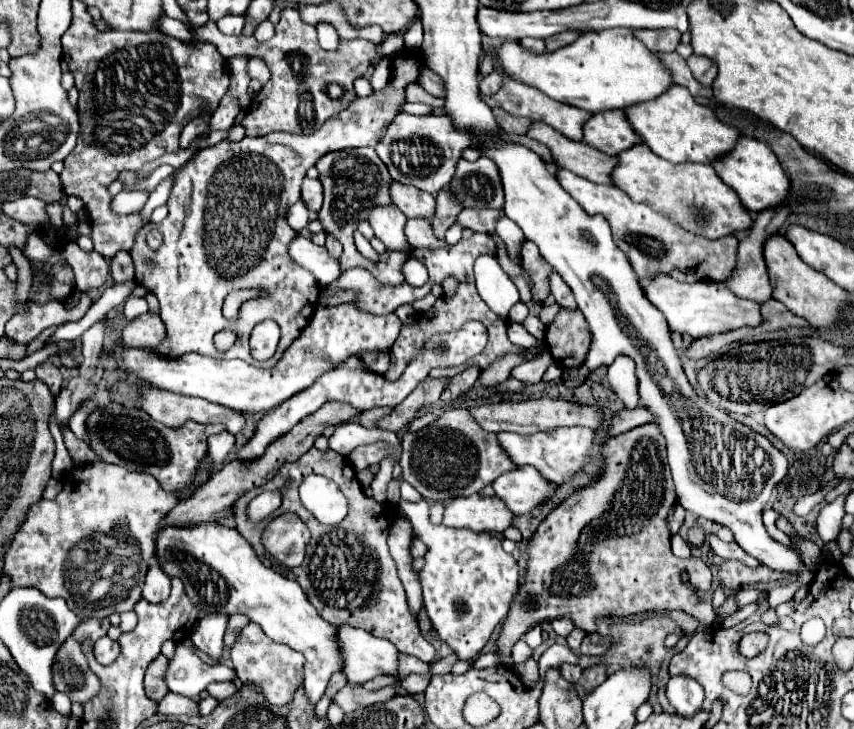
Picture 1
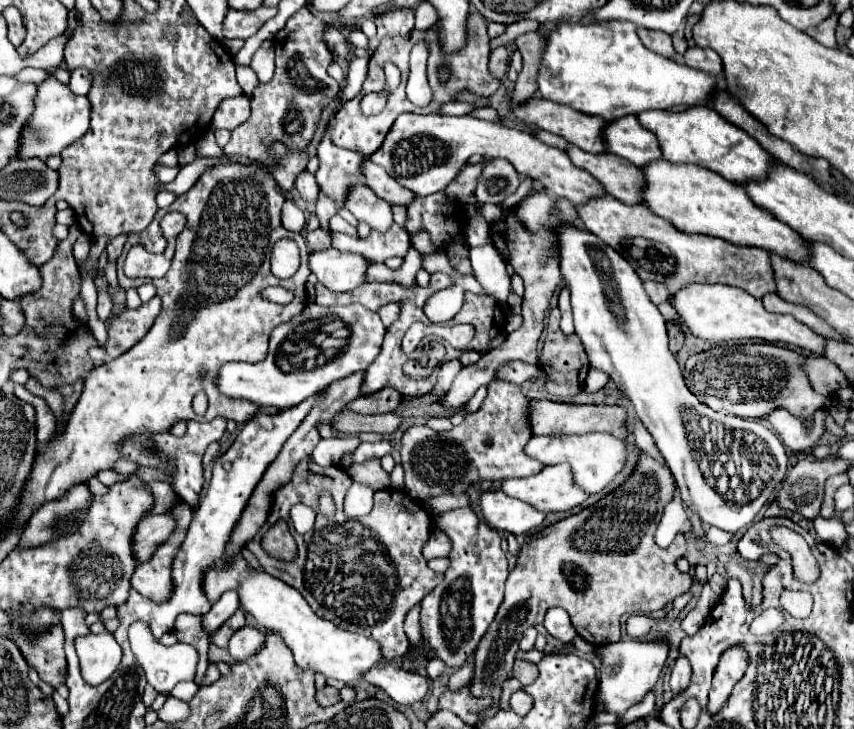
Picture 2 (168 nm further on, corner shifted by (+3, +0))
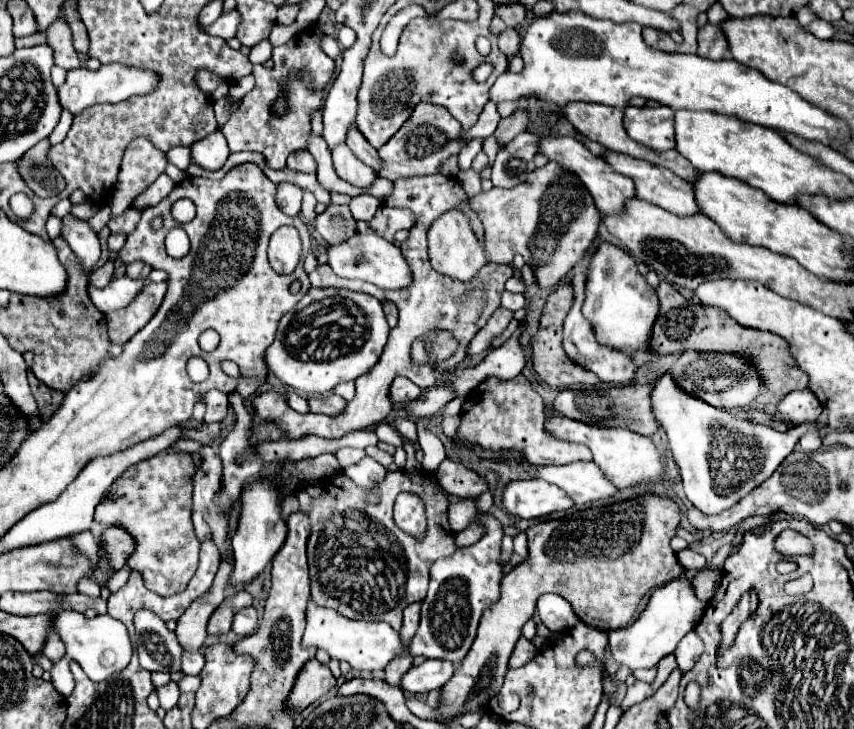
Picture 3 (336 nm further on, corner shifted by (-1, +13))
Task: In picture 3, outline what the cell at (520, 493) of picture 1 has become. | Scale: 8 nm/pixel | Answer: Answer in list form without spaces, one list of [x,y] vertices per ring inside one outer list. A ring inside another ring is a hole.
[[[575,461],[567,465],[545,465],[545,467],[529,467],[533,477],[545,479],[569,493],[577,505],[611,499],[619,489],[605,477],[605,473],[589,463]]]

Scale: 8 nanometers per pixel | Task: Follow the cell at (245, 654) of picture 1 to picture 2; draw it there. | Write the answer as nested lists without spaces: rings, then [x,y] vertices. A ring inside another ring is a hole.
[[[243,626],[229,640],[229,654],[235,662],[245,662],[265,646],[265,634],[253,626]]]

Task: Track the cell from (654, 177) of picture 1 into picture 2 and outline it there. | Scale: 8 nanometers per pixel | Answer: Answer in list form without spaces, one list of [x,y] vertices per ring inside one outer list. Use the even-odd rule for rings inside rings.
[[[663,158],[641,166],[641,172],[645,176],[641,200],[651,212],[669,220],[677,230],[727,238],[733,244],[759,246],[793,262],[805,262],[805,240],[773,214],[757,208],[741,186],[725,180],[723,176],[697,164],[671,164]]]

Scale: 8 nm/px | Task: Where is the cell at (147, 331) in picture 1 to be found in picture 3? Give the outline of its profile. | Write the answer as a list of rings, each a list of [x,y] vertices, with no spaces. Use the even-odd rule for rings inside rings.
[[[147,283],[145,289],[137,295],[133,305],[107,315],[109,339],[111,343],[125,345],[137,331],[141,331],[147,321],[157,313],[163,297],[167,293],[167,283]]]

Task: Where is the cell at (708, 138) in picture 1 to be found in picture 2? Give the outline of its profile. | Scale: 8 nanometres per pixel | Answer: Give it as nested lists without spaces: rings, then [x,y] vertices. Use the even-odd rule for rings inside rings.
[[[691,106],[683,112],[671,110],[647,110],[637,116],[641,126],[651,130],[661,146],[661,154],[669,162],[691,162],[709,168],[729,182],[745,184],[749,180],[761,180],[767,174],[771,154],[767,154],[755,138],[745,130],[733,126],[721,118],[711,106]]]

